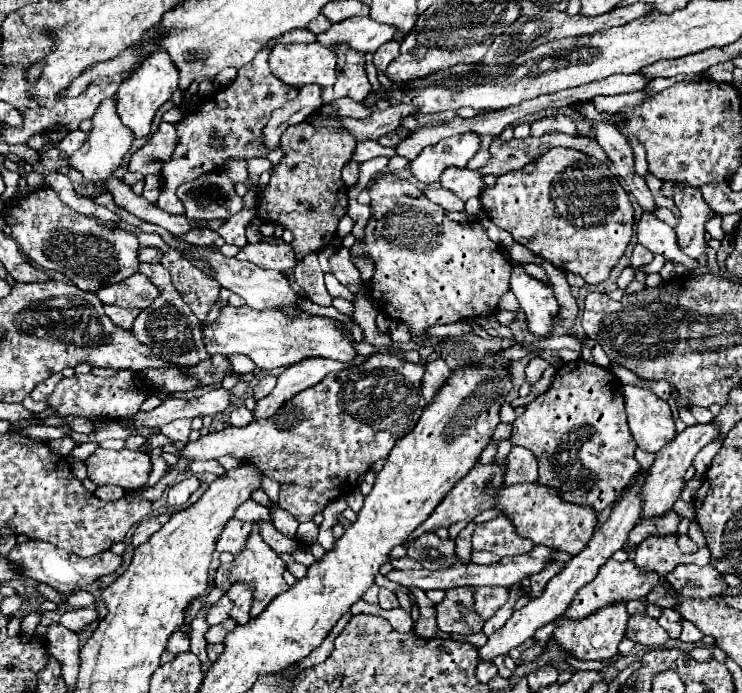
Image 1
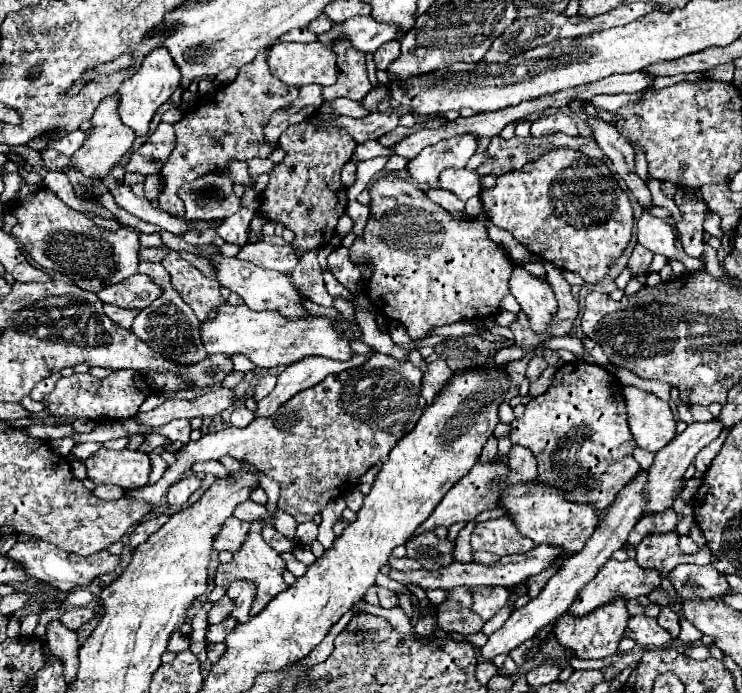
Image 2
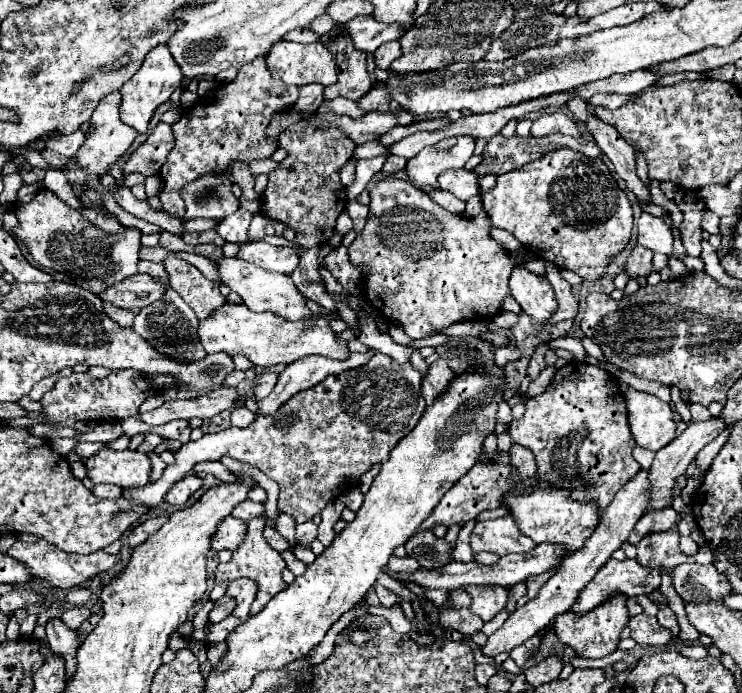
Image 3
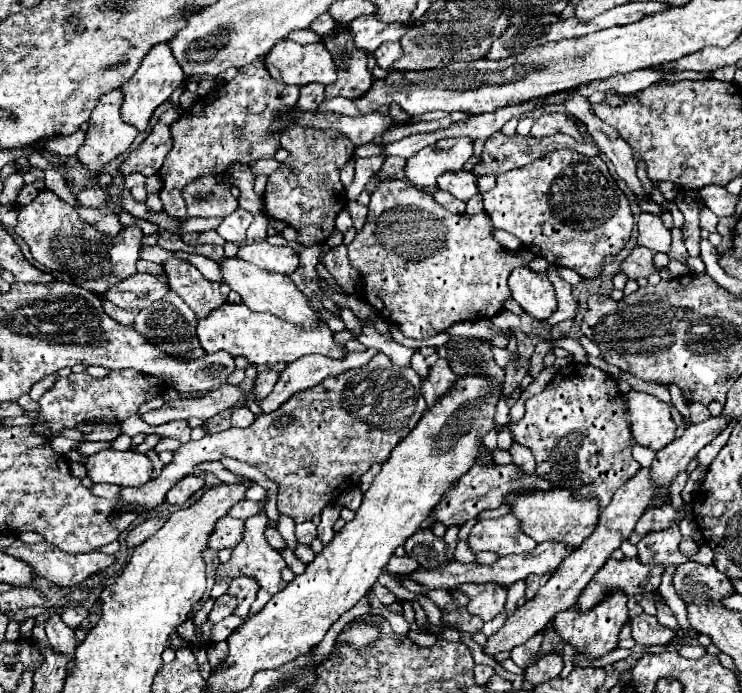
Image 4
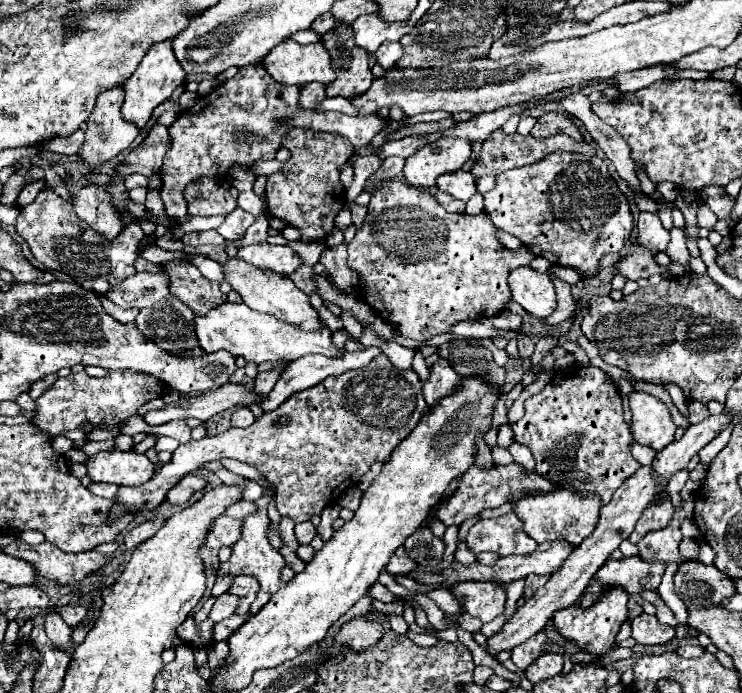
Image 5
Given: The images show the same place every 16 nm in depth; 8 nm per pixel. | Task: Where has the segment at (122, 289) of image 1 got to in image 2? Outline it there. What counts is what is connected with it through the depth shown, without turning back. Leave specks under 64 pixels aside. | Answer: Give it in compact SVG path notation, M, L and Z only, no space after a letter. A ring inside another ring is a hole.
M134 274L118 284L112 284L98 292L98 298L102 302L120 306L120 308L130 308L130 310L142 310L150 306L154 300L162 296L162 288L146 274Z

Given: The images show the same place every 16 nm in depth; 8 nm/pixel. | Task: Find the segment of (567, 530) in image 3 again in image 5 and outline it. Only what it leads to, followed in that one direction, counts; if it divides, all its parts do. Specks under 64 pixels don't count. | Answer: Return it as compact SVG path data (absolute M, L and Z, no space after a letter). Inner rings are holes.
M564 488L558 492L520 498L516 502L516 514L524 520L524 532L538 544L550 540L566 540L572 546L578 546L586 536L594 532L600 516L600 506L600 496L584 496L582 492L572 492Z

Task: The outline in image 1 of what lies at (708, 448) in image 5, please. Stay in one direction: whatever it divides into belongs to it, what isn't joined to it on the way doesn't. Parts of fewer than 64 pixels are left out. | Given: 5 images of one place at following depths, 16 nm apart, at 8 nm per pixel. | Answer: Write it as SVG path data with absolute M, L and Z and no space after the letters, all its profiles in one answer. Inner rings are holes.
M726 434L718 436L716 440L712 440L712 444L704 446L704 448L696 454L696 458L694 458L694 468L696 468L696 472L698 472L698 474L704 474L704 472L710 468L710 462L712 462L712 458L716 456L716 452L720 450L720 446L722 446L722 442L724 442L724 438L726 438Z

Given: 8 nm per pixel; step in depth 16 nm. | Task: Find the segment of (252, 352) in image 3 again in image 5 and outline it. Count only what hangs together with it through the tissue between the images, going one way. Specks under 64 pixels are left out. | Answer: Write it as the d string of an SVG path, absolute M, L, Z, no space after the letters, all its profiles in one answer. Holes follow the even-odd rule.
M224 302L212 308L206 316L194 316L194 328L198 344L204 352L226 350L234 356L242 356L254 362L266 360L296 360L308 354L324 354L324 356L338 356L338 348L332 344L332 332L322 328L318 332L304 332L298 326L286 324L270 314L260 314L250 310L246 304L232 304Z

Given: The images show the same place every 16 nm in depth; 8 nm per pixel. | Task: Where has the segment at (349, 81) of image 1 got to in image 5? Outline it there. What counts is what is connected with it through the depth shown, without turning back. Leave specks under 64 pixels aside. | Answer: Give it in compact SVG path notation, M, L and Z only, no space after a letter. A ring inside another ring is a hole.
M336 24L334 30L320 36L320 42L332 56L332 68L336 80L326 86L326 96L356 96L372 86L372 72L368 66L368 52L356 48L352 40L352 28L348 24Z

